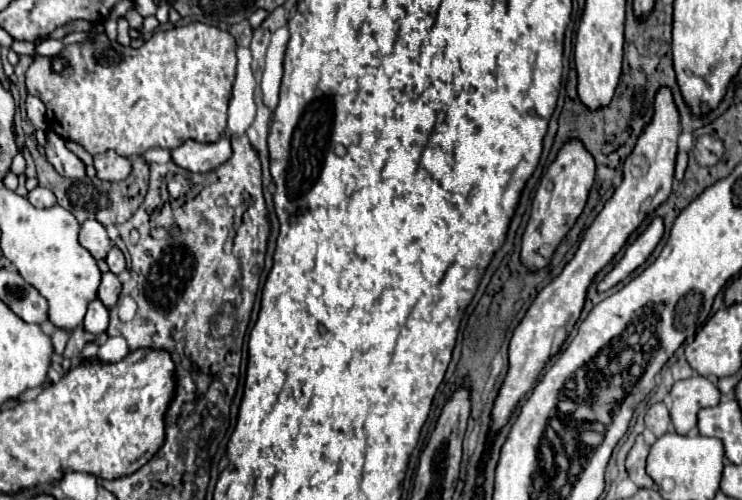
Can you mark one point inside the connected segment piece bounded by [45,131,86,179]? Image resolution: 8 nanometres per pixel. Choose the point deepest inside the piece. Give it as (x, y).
(65, 162)

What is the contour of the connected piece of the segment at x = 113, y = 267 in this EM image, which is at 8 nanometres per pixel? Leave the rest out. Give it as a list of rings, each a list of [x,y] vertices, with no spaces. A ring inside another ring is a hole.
[[[112,247],[112,249],[110,249],[110,253],[108,253],[108,257],[106,257],[106,263],[108,263],[108,267],[110,267],[110,271],[112,271],[114,275],[120,275],[120,273],[126,269],[124,255],[122,255],[122,251],[120,251],[118,247]]]

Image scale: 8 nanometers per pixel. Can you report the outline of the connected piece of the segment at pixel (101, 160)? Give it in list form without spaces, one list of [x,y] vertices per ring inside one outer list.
[[[106,151],[94,157],[94,167],[98,171],[98,177],[104,181],[122,181],[130,175],[130,159],[118,155],[116,151]]]

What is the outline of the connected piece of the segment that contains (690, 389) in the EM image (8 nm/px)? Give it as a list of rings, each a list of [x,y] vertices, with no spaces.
[[[692,375],[690,379],[676,381],[670,389],[674,405],[670,417],[676,433],[688,435],[696,427],[696,413],[702,407],[714,407],[720,401],[720,391],[702,375]]]

